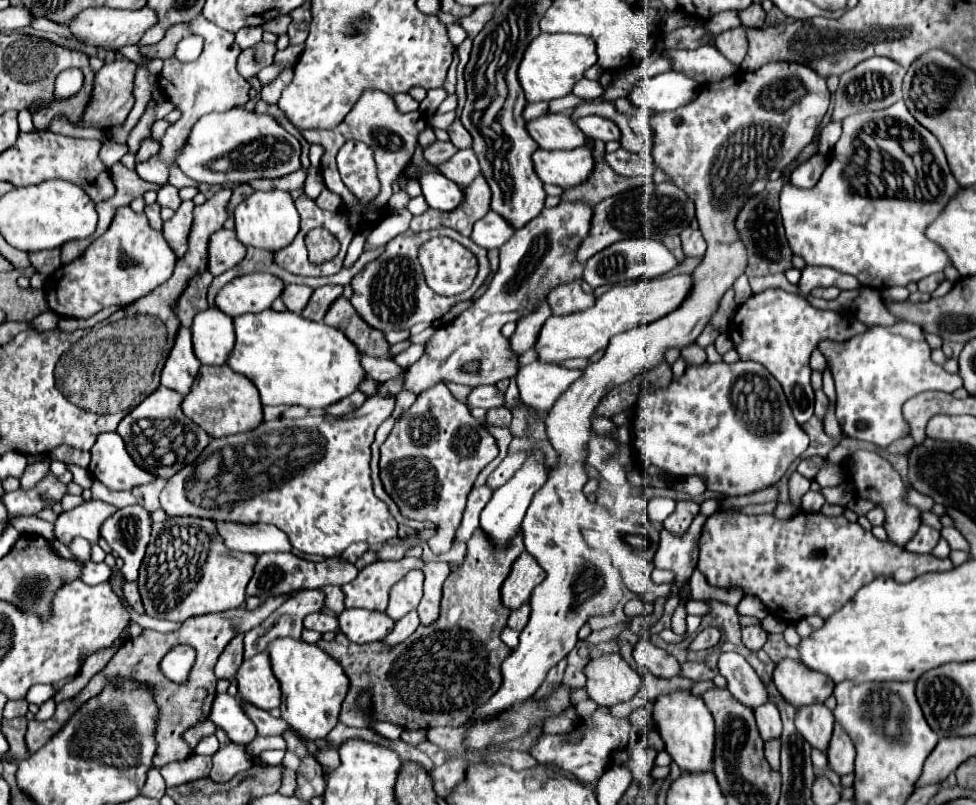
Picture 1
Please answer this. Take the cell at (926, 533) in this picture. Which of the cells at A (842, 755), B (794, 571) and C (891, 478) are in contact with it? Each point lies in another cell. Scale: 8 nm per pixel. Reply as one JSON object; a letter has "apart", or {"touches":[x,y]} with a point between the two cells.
{"A":"apart","B":{"touches":[916,553]},"C":{"touches":[913,535]}}

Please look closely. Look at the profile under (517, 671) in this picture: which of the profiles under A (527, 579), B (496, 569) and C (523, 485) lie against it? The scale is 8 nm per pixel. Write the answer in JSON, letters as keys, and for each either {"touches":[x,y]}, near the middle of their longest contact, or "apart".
{"A":{"touches":[540,567]},"B":{"touches":[498,688]},"C":{"touches":[530,502]}}

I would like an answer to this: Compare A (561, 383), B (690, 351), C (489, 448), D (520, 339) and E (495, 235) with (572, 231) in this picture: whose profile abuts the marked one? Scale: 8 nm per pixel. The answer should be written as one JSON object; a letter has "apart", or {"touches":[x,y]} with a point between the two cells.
{"A":{"touches":[516,374]},"B":"apart","C":{"touches":[433,387]},"D":{"touches":[531,311]},"E":{"touches":[506,240]}}

